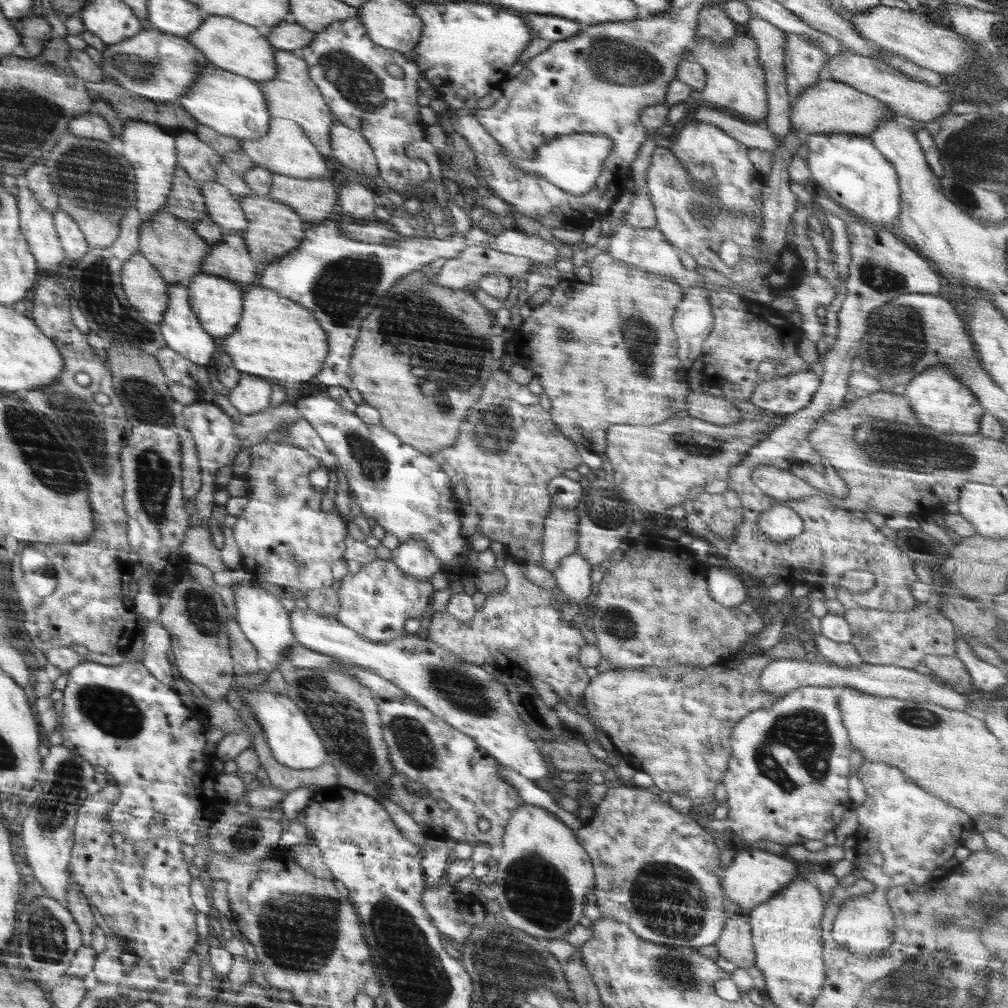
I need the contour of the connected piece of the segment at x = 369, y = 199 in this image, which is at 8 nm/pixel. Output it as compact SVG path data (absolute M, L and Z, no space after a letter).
M348 184L341 186L338 192L340 200L339 208L348 212L351 218L357 222L367 222L374 219L374 203L375 190L368 184L360 186L360 184Z

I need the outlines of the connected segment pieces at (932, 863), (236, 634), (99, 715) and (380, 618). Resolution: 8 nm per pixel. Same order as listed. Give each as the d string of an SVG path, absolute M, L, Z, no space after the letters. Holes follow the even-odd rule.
M865 760L863 766L856 769L856 776L862 781L868 795L866 801L854 809L859 822L859 829L853 835L856 839L853 849L858 858L856 867L860 870L862 879L872 882L875 888L882 892L902 884L921 885L928 882L933 877L932 872L937 867L944 868L944 862L954 856L954 848L962 848L968 836L974 832L972 818L966 812L928 794L914 781L908 780L908 775L904 771L890 763Z
M228 614L228 633L230 633L230 655L236 675L256 674L260 672L259 656L255 646L246 638L236 620Z
M82 662L67 672L66 687L62 691L63 698L59 703L62 745L78 750L78 754L90 760L90 764L104 766L122 789L121 801L109 813L114 831L126 840L142 841L152 839L152 836L166 836L193 846L204 844L214 818L226 808L224 798L220 804L220 795L214 790L218 773L204 757L209 725L205 710L186 707L172 686L158 681L141 663L104 666L98 662ZM156 814L164 821L153 819Z
M375 559L361 564L357 574L346 574L335 583L340 599L340 610L335 614L342 624L370 641L390 641L404 637L408 618L421 620L426 608L431 605L435 592L430 581L421 582L407 576L390 560Z

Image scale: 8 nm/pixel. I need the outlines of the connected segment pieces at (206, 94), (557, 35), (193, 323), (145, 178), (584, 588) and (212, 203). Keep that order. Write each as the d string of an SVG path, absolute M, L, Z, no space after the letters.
M208 64L186 93L176 101L181 112L190 113L199 124L209 126L220 134L237 139L252 139L260 138L270 130L272 116L268 112L266 98L258 81Z
M526 14L524 16L530 30L531 38L542 38L546 41L562 41L580 32L580 26L572 20L550 16L550 14Z
M170 283L168 286L168 306L159 323L160 332L166 341L167 347L181 354L186 360L196 366L207 368L214 361L214 352L217 352L218 342L215 337L208 334L201 326L188 302L188 293L185 283Z
M126 120L120 134L122 140L122 154L133 166L137 176L137 202L135 208L140 214L141 224L150 222L150 216L158 210L166 209L168 194L172 190L176 168L179 167L176 159L176 143L174 134L163 131L161 124L150 124L138 120Z
M578 552L566 556L553 570L555 591L562 592L564 598L584 608L584 602L591 595L593 587L591 572L592 564Z
M202 182L202 195L208 209L207 217L220 225L226 232L240 232L248 228L248 219L240 203L232 193L219 182Z

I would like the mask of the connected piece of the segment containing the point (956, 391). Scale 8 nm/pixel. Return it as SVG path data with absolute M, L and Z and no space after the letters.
M930 366L930 368L920 372L918 376L912 378L905 385L904 395L908 397L908 402L916 414L920 424L928 426L934 433L938 434L976 434L980 428L980 420L985 413L984 408L980 406L979 400L972 394L958 378L954 378L954 374L946 368L946 366Z

